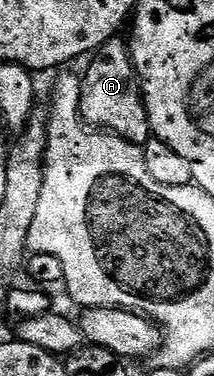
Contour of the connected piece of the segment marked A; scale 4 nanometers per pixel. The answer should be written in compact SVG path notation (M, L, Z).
M123 38L110 40L100 46L90 57L91 65L81 76L79 114L84 124L95 130L110 132L130 144L144 145L152 139L153 133L149 114L145 110L143 91L139 85L139 75L131 61L128 41Z

